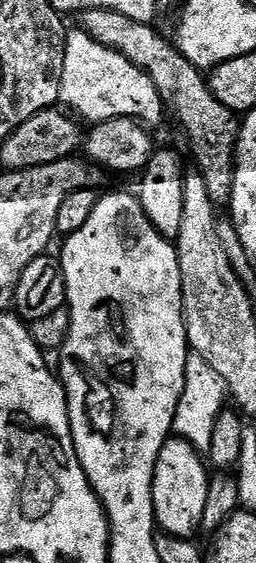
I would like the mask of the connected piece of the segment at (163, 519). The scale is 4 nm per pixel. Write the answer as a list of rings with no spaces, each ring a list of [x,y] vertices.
[[[170,437],[159,453],[153,484],[155,521],[167,536],[186,541],[194,530],[197,532],[202,526],[210,479],[201,458],[203,456],[193,444],[181,437]]]

